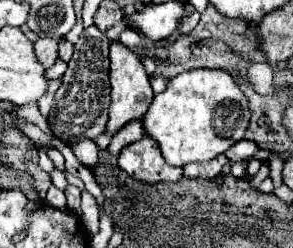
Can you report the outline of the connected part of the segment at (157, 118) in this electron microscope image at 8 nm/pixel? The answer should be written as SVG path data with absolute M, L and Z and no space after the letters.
M197 68L167 80L167 88L155 94L141 120L145 136L159 144L161 156L171 166L185 166L195 160L213 160L239 142L249 126L247 98L229 72Z

